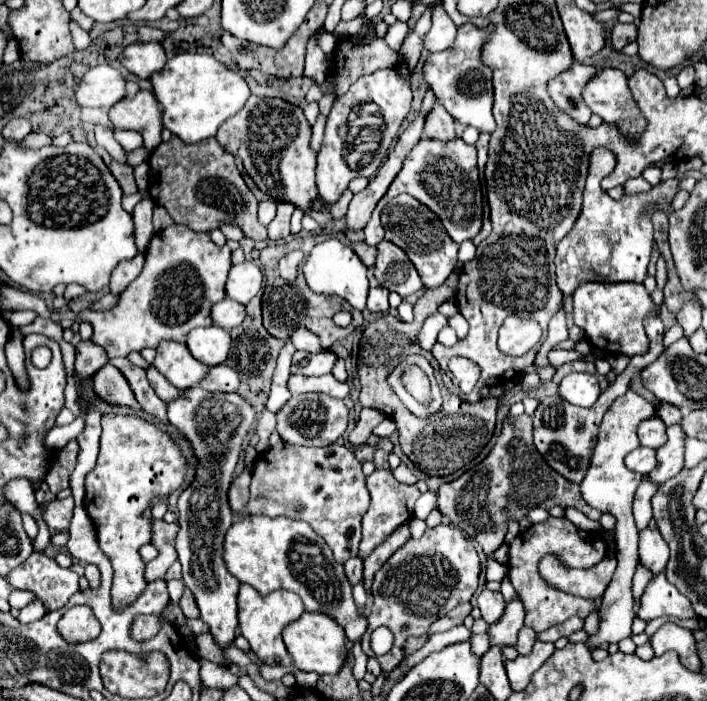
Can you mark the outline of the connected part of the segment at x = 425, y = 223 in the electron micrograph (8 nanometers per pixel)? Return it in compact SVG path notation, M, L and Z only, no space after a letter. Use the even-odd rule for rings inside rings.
M399 194L383 208L381 222L385 228L385 240L397 244L409 256L409 260L415 264L425 288L437 288L447 280L447 276L453 272L453 268L457 264L459 246L453 244L453 240L445 232L441 220L437 218L435 212L431 212L425 204L419 204L413 196Z

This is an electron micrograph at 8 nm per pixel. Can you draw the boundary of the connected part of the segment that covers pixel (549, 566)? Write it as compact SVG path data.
M545 554L539 562L539 572L543 580L547 580L553 588L557 588L573 596L581 598L597 598L605 592L605 588L611 582L611 576L617 568L617 560L613 554L609 554L597 568L589 570L577 570L565 566L557 554Z

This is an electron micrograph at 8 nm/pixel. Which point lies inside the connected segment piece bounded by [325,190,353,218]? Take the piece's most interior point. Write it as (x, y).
(338, 210)

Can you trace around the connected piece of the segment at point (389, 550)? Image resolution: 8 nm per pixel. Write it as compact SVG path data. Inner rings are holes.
M405 522L403 526L397 528L397 532L393 532L393 536L389 534L387 540L383 540L379 546L375 546L375 550L371 552L369 560L363 560L365 564L365 570L363 570L363 576L365 576L365 588L367 592L371 590L371 580L373 580L373 574L385 564L385 560L401 546L405 544L405 540L411 538L411 532L409 532L409 522Z

